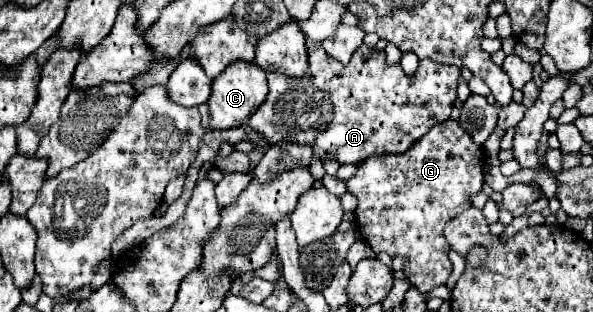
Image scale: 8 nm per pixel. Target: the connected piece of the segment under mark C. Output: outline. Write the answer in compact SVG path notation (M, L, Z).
M235 60L213 80L211 86L211 98L209 98L209 112L211 112L211 126L215 130L229 130L243 126L247 118L263 104L267 96L267 78L263 68L259 68L255 62L245 62L245 60Z

